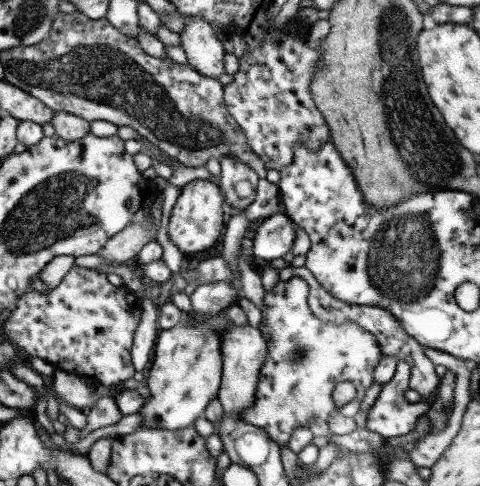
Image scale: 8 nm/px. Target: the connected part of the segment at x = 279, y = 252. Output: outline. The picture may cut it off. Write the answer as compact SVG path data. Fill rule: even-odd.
M276 213L262 220L253 238L254 249L250 251L250 259L264 261L282 258L292 250L296 239L294 222L282 213Z

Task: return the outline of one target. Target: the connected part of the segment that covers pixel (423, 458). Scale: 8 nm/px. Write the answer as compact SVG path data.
M452 411L449 414L449 422L444 427L444 432L426 434L408 449L406 457L417 467L422 466L422 468L431 469L436 461L442 457L442 453L448 449L448 445L452 443L452 439L461 429L462 421L463 415Z

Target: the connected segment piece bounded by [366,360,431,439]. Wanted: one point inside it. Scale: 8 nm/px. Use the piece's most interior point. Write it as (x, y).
(390, 415)

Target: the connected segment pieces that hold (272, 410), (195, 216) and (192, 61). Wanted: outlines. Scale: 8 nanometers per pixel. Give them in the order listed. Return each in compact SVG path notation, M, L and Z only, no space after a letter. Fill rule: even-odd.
M292 278L285 282L278 282L276 286L266 289L264 293L264 309L262 309L258 330L266 340L268 353L262 361L262 369L258 373L256 383L256 395L254 403L241 412L241 418L245 422L254 424L256 428L264 430L270 440L274 440L278 446L286 446L292 438L292 432L296 428L308 428L313 419L326 421L331 420L333 413L353 418L360 408L360 402L366 394L366 390L374 384L374 370L382 356L382 349L376 336L366 330L364 326L356 321L344 321L334 323L318 319L310 311L307 298L308 286L302 278ZM338 382L352 382L356 387L356 397L341 407L334 403L334 388Z
M194 180L180 188L178 200L174 204L168 225L168 236L172 244L189 257L196 252L206 250L220 238L224 228L227 210L224 206L224 195L218 184L204 180Z
M188 16L180 32L180 46L184 49L189 66L208 78L217 79L226 74L222 41L216 36L210 22L199 16Z

